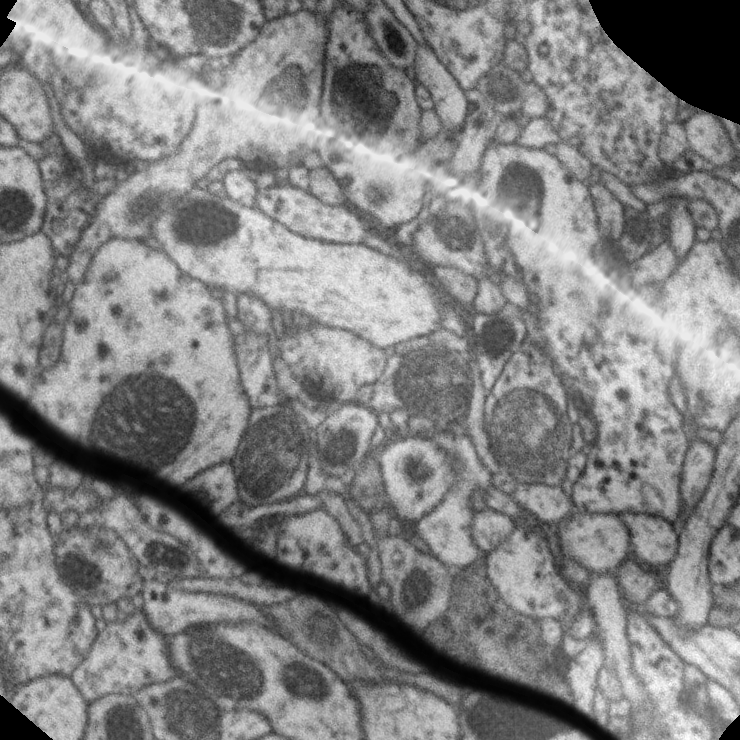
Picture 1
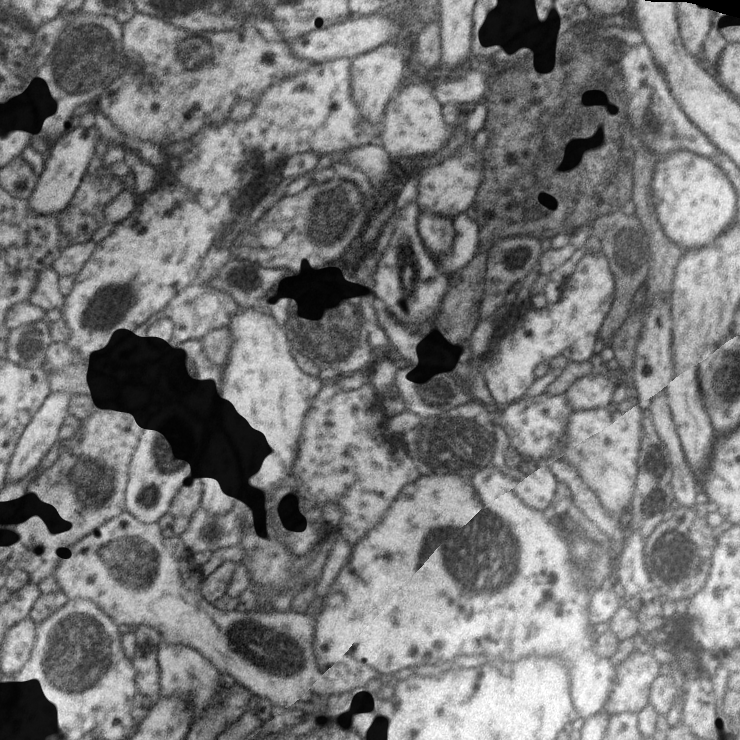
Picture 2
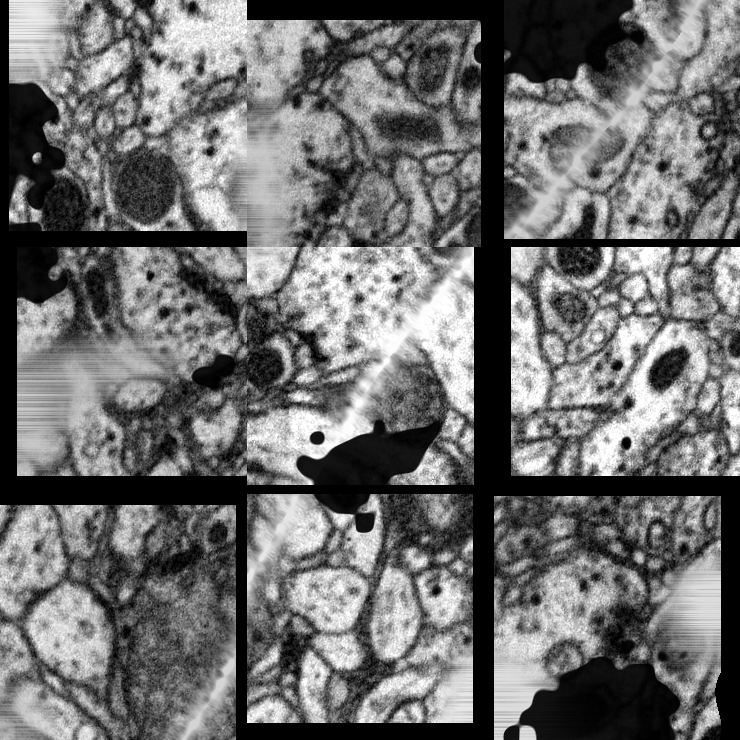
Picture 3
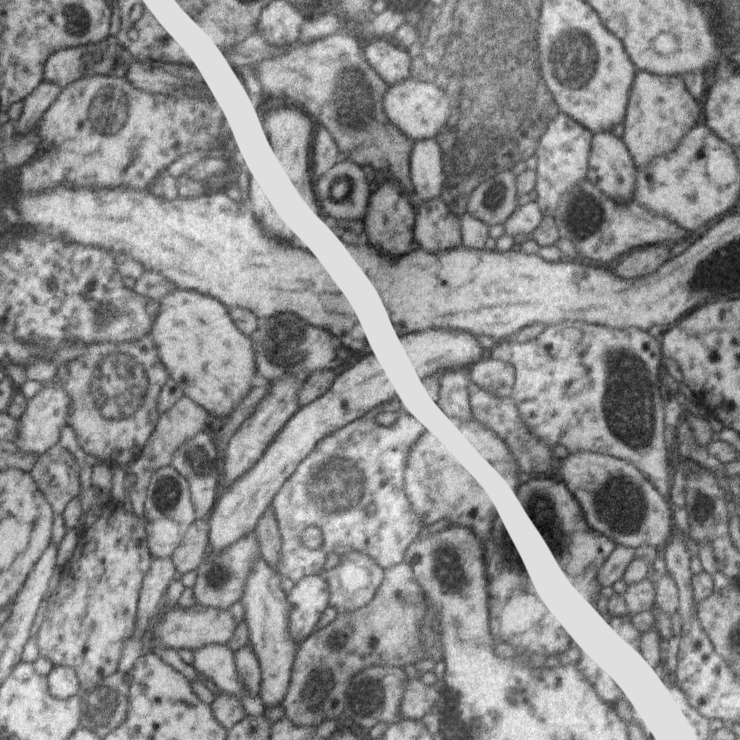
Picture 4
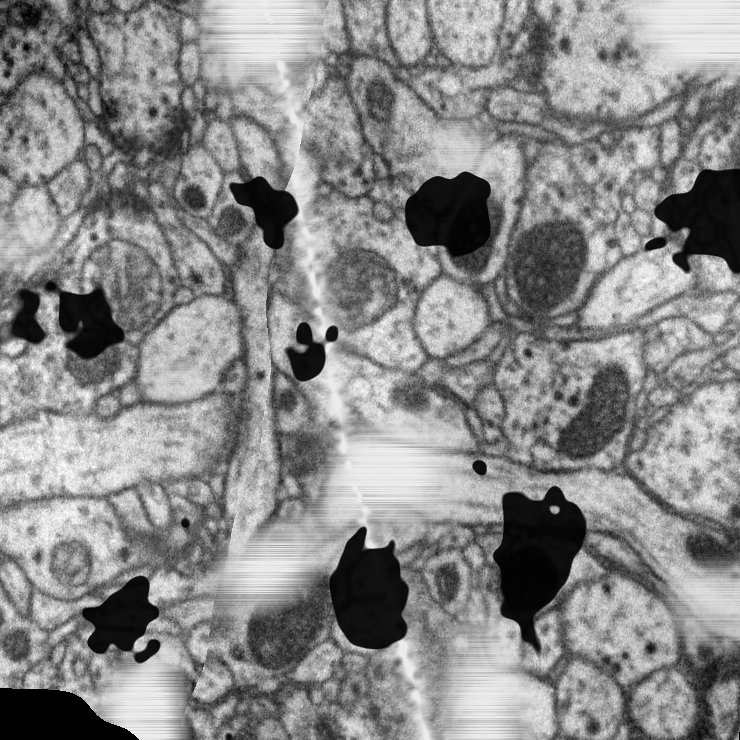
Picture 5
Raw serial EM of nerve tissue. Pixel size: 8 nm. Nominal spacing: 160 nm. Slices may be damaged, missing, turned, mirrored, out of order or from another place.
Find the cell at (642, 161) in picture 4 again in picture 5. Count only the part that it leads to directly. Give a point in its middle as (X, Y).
(593, 707)

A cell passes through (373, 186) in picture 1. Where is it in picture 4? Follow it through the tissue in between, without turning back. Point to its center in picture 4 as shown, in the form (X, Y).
(168, 509)

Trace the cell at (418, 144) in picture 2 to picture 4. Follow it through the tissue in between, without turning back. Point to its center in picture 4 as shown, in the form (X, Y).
(419, 110)

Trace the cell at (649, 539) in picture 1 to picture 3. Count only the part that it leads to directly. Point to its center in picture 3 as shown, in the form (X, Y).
(393, 624)

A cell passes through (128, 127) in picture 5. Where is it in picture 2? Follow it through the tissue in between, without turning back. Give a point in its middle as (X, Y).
(85, 491)

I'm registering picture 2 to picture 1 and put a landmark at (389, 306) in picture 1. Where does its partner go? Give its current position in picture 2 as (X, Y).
(280, 395)

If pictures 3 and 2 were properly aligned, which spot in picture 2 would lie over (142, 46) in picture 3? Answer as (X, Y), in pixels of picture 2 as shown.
(563, 708)

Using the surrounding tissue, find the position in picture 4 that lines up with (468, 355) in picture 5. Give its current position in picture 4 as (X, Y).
(469, 424)

